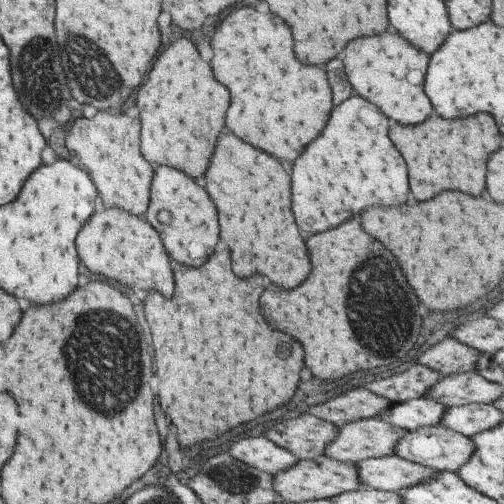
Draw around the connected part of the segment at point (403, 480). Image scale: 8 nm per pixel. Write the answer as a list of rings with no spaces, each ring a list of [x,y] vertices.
[[[396,454],[364,459],[356,464],[364,486],[388,492],[402,492],[433,477],[438,478],[441,474],[438,469],[406,460]]]

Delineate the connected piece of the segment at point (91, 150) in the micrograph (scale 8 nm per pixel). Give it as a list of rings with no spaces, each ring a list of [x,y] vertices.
[[[98,112],[92,120],[74,120],[70,136],[67,134],[66,138],[68,152],[78,160],[80,168],[92,176],[92,182],[96,184],[106,208],[119,208],[134,216],[144,216],[154,172],[140,154],[140,120],[126,114]]]

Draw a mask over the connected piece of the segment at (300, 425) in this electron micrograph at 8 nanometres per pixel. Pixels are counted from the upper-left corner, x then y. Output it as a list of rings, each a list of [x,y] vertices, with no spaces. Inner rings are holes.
[[[306,413],[276,424],[266,436],[299,460],[314,460],[325,454],[325,448],[337,437],[339,428],[339,425]]]

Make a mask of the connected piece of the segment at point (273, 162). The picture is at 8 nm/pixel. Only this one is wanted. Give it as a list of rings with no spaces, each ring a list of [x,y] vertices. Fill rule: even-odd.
[[[232,134],[220,136],[206,172],[206,192],[218,208],[220,240],[232,248],[232,270],[238,278],[264,272],[280,286],[294,286],[308,276],[310,256],[290,210],[290,176],[276,158],[248,146]]]

